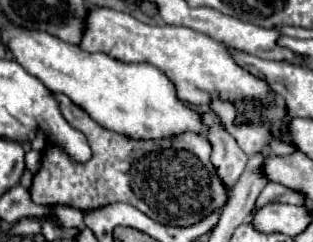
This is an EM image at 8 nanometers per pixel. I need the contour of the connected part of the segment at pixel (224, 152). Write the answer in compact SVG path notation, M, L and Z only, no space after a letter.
M201 113L201 119L205 121L205 125L211 127L211 131L207 135L209 143L213 145L211 163L215 167L215 171L219 173L219 179L223 181L225 189L229 191L235 185L235 181L239 179L239 175L243 173L243 169L247 165L247 155L241 151L237 141L225 131L225 127L221 125L217 115Z

